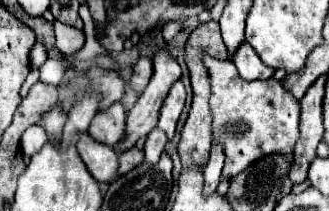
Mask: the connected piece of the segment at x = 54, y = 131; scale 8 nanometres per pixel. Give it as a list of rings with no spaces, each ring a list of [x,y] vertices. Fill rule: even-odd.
[[[57,106],[49,114],[45,114],[45,118],[39,122],[39,126],[47,130],[49,138],[55,138],[55,140],[61,136],[63,124],[65,124],[65,112],[61,112]]]

